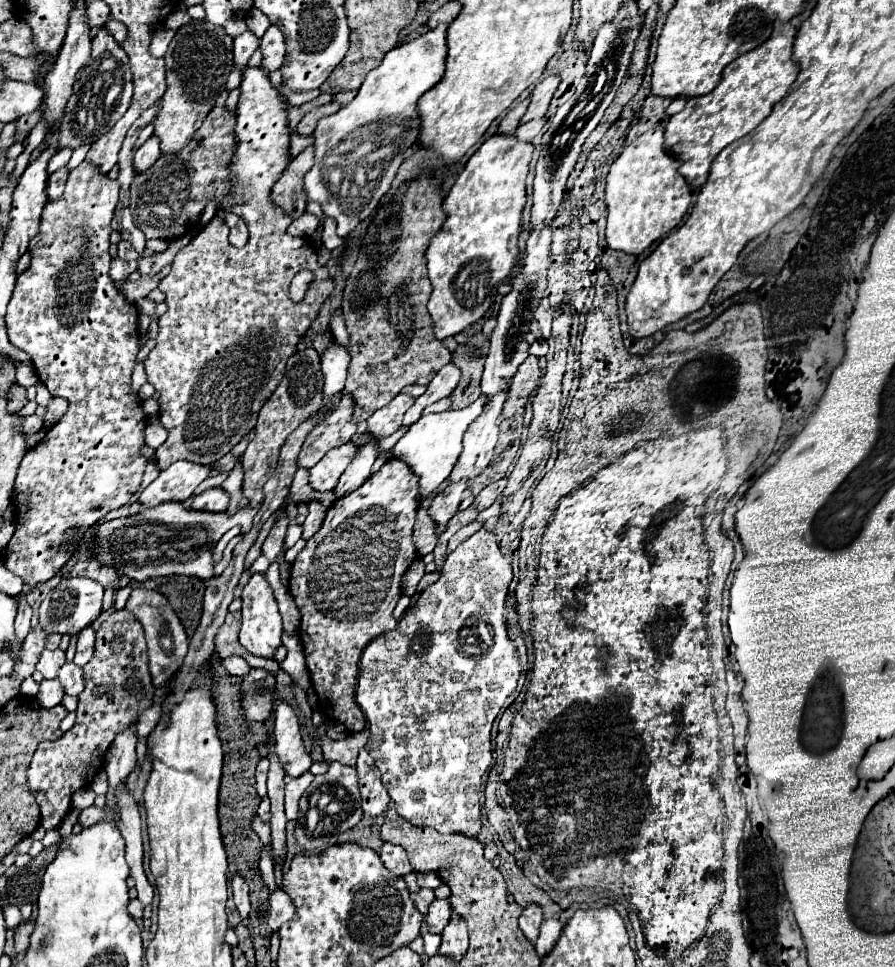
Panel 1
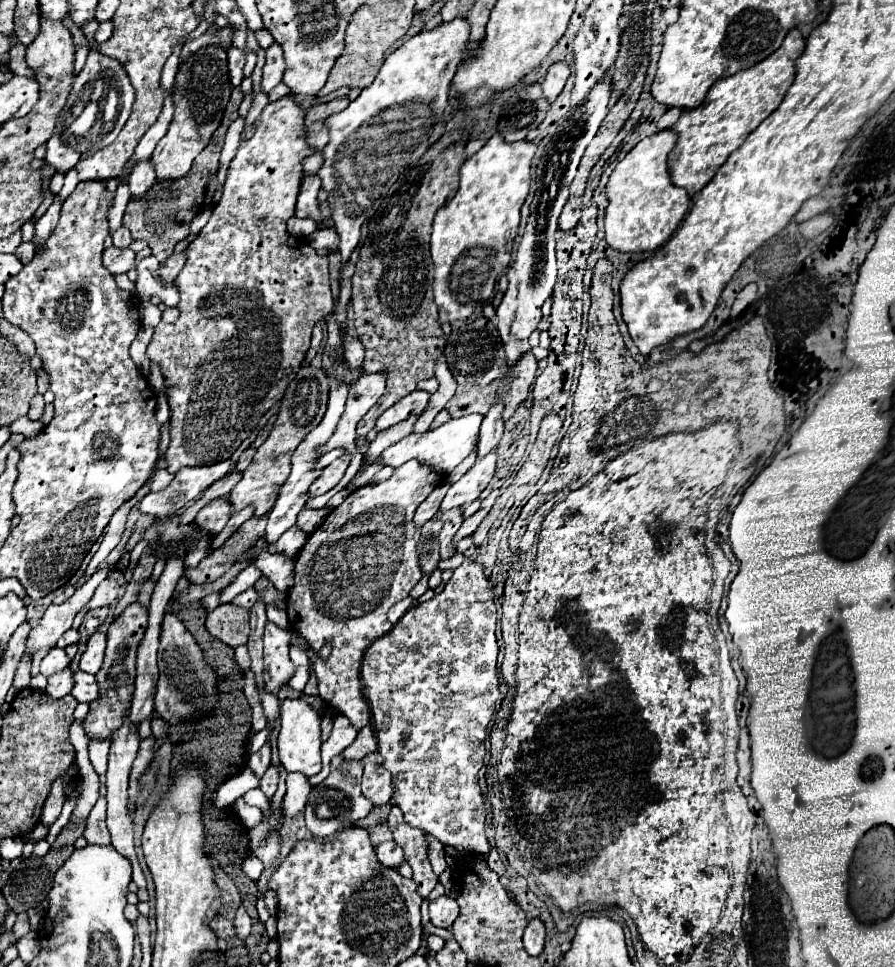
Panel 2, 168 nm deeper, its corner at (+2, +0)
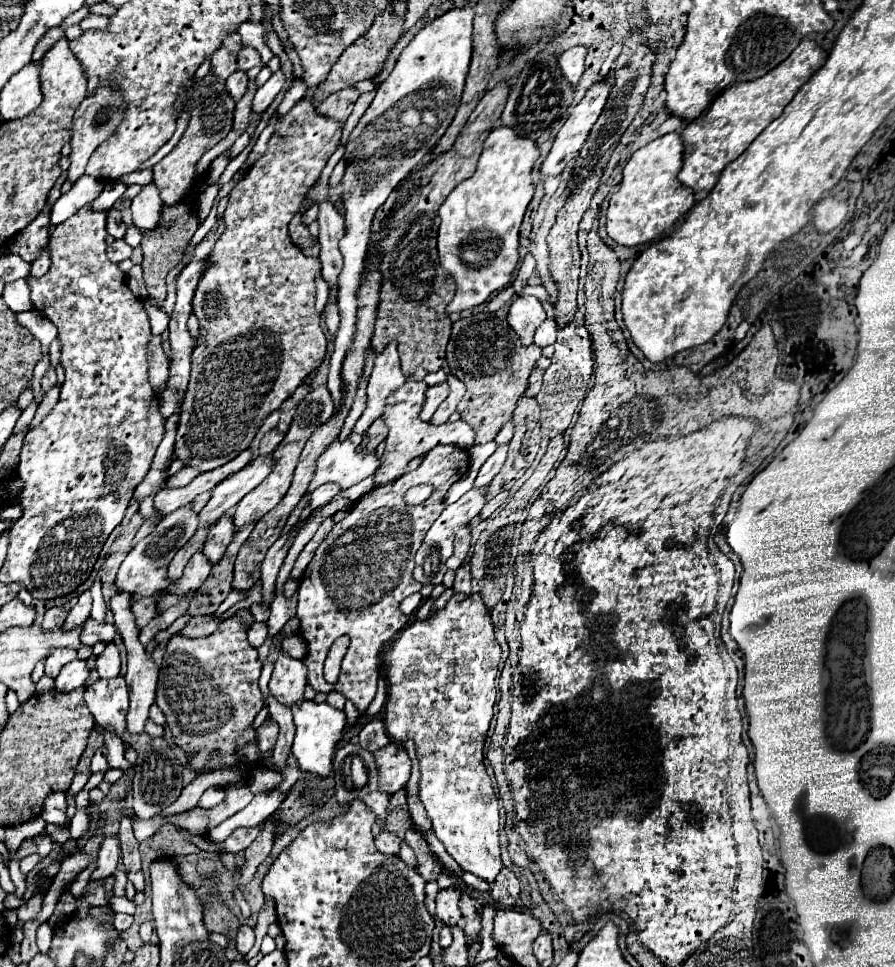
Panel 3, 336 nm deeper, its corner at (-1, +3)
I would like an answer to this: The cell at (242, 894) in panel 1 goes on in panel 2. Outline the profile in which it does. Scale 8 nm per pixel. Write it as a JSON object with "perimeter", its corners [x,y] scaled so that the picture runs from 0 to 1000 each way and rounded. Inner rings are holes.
{"perimeter":[[[268,936],[268,938],[266,938],[266,942],[264,942],[261,959],[264,959],[264,963],[266,963],[266,969],[268,969],[268,971],[275,971],[275,969],[277,969],[279,959],[282,959],[282,950],[279,950],[279,946],[275,944],[273,936]]]}

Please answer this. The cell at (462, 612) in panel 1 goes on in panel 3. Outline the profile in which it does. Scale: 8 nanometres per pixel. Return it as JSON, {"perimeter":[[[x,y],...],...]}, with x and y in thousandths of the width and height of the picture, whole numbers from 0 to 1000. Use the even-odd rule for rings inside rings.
{"perimeter":[[[506,614],[497,631],[450,649],[428,676],[428,695],[435,705],[430,753],[444,767],[453,767],[455,763],[464,765],[466,784],[470,790],[468,823],[477,844],[484,848],[484,858],[508,891],[520,902],[526,902],[542,912],[551,912],[562,898],[558,871],[558,827],[540,790],[540,771],[555,722],[553,697],[558,680],[560,670],[553,662],[549,637],[533,614]]]}

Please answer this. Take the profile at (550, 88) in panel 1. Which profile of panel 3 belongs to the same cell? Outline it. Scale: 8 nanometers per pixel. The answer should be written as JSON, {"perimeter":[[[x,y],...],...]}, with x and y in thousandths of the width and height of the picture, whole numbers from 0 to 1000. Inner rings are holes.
{"perimeter":[[[642,48],[642,50],[636,50],[631,52],[627,58],[625,58],[625,70],[629,74],[629,79],[642,89],[654,72],[654,50],[649,48]]]}

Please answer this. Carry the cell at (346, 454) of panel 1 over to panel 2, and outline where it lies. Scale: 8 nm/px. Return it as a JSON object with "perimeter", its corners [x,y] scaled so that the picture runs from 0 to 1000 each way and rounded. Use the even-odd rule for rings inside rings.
{"perimeter":[[[387,466],[382,473],[378,473],[378,475],[371,477],[369,481],[364,481],[364,483],[360,485],[358,493],[351,495],[351,499],[346,502],[346,508],[344,508],[344,510],[346,510],[349,514],[353,514],[353,512],[360,512],[360,510],[373,506],[373,504],[380,499],[380,495],[384,493],[387,483],[391,481],[391,475],[393,475],[393,468]]]}

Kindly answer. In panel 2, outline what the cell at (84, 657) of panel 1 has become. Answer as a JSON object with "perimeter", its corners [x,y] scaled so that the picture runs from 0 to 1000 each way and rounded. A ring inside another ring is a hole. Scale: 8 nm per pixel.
{"perimeter":[[[107,653],[98,665],[96,665],[96,671],[89,679],[89,692],[96,694],[96,696],[107,696],[114,688],[114,681],[116,681],[116,669],[118,669],[118,657]]]}

